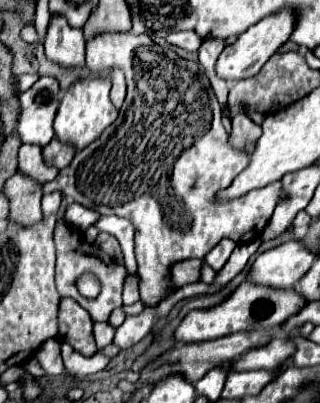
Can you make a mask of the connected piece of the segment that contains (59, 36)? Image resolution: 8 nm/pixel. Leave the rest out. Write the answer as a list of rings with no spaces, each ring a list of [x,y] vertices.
[[[51,16],[43,44],[49,60],[61,66],[85,66],[83,30],[69,26],[63,16]]]

